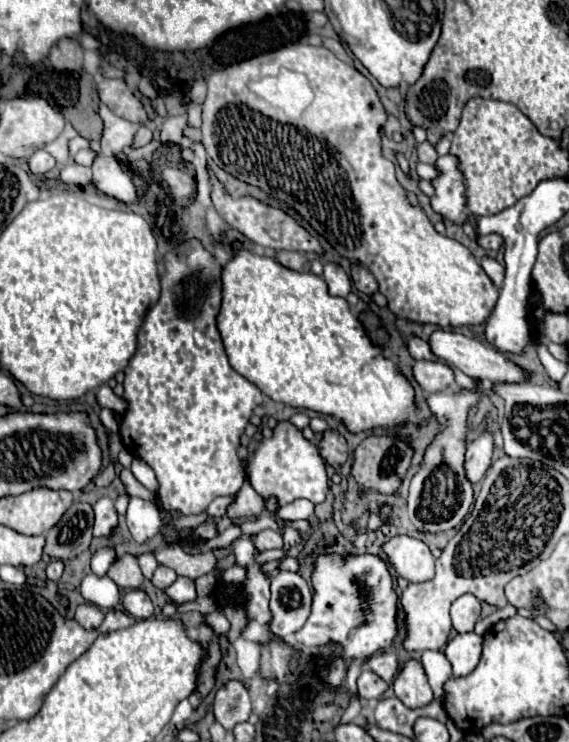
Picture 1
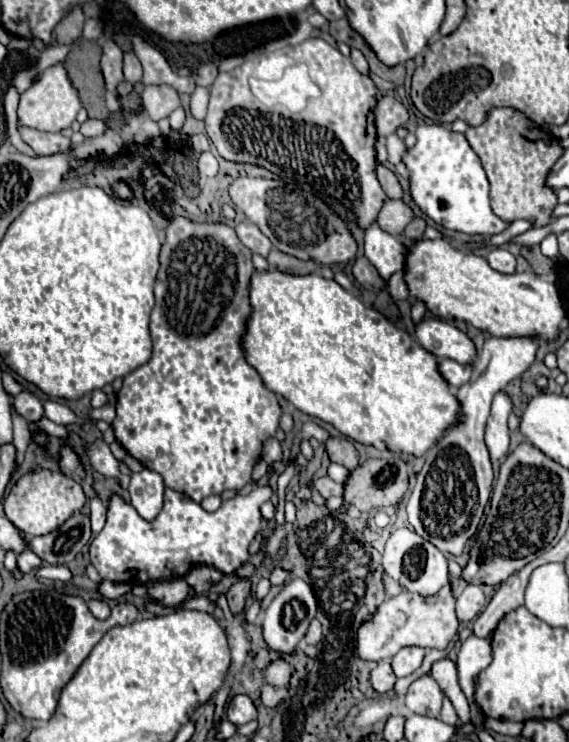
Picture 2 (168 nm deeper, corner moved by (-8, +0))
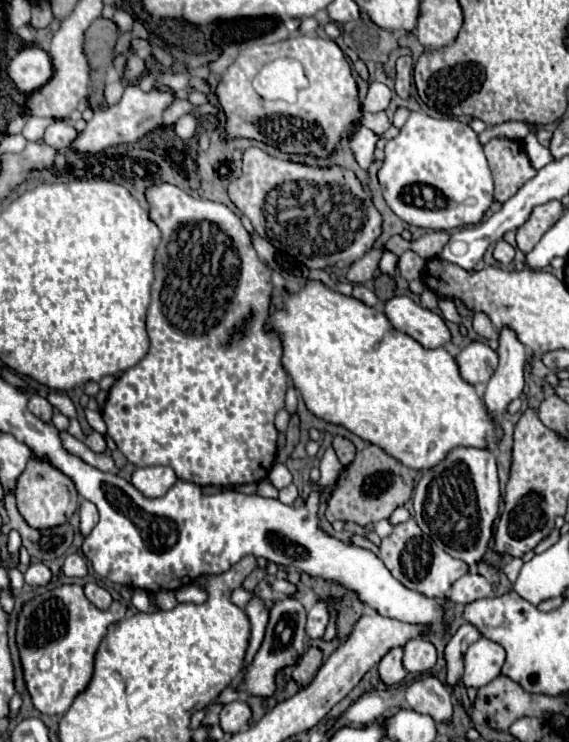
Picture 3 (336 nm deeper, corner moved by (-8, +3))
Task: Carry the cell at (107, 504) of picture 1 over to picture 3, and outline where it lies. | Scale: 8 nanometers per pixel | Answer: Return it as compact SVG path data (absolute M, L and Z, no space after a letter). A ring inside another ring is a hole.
M82 501L80 503L80 533L82 535L88 535L96 527L98 517L100 515L98 515L96 505L92 505L90 501Z

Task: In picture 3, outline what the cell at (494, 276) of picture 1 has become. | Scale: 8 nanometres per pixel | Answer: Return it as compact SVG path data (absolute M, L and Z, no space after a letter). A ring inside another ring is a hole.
M498 241L496 247L494 247L494 259L500 263L500 265L510 265L512 259L514 259L514 249L506 243L506 241Z

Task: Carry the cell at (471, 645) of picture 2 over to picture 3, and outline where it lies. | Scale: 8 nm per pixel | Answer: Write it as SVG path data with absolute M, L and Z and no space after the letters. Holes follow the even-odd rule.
M480 637L464 653L464 675L462 675L464 687L480 689L492 679L496 679L500 675L504 657L506 653L498 643L486 637Z

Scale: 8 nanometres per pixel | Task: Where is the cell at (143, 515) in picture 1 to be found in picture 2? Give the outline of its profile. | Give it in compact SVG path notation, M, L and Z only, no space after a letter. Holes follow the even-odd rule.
M144 468L138 474L132 474L130 478L130 504L136 508L136 512L140 512L140 516L144 516L146 520L156 518L156 514L162 508L162 500L164 500L164 482L162 476L154 470Z

